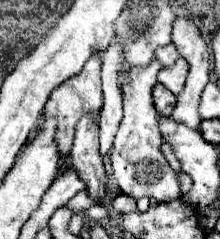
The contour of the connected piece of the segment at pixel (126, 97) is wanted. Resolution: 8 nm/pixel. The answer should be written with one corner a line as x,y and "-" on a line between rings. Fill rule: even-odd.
151,59
149,65
143,67
131,67
123,77
123,119
119,123
119,131
113,141
111,149
111,165
113,165
113,177
123,193
139,199
139,197
155,197
157,201
171,201
181,197
179,183
175,179
175,171
169,167
161,153
161,135
159,135
159,115
155,111
153,99
151,99
151,87
157,81
157,73
161,69
161,63
157,59

